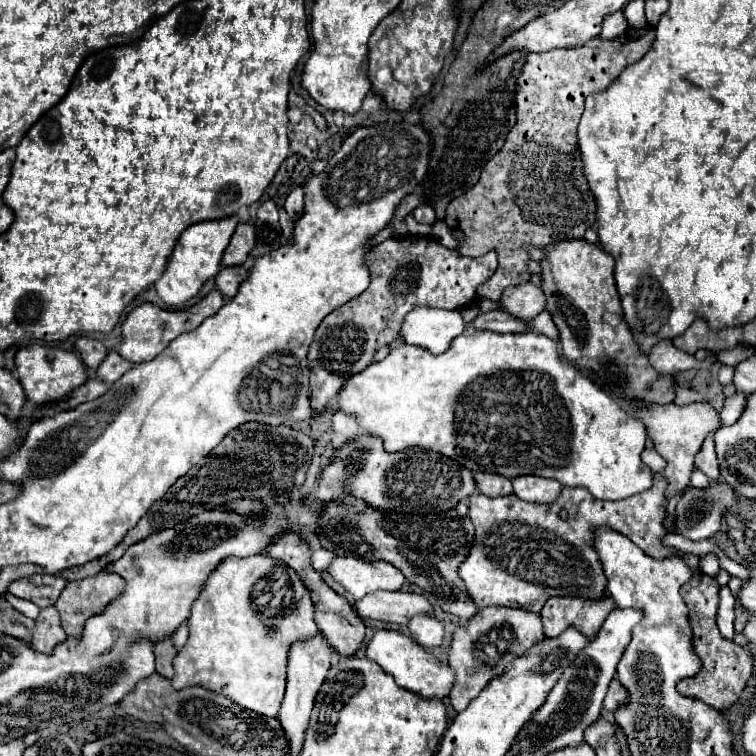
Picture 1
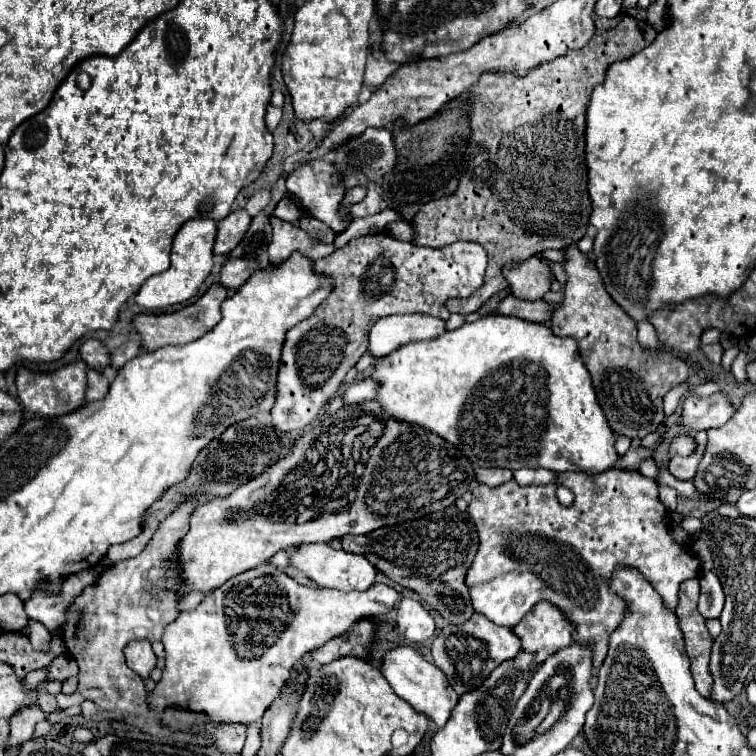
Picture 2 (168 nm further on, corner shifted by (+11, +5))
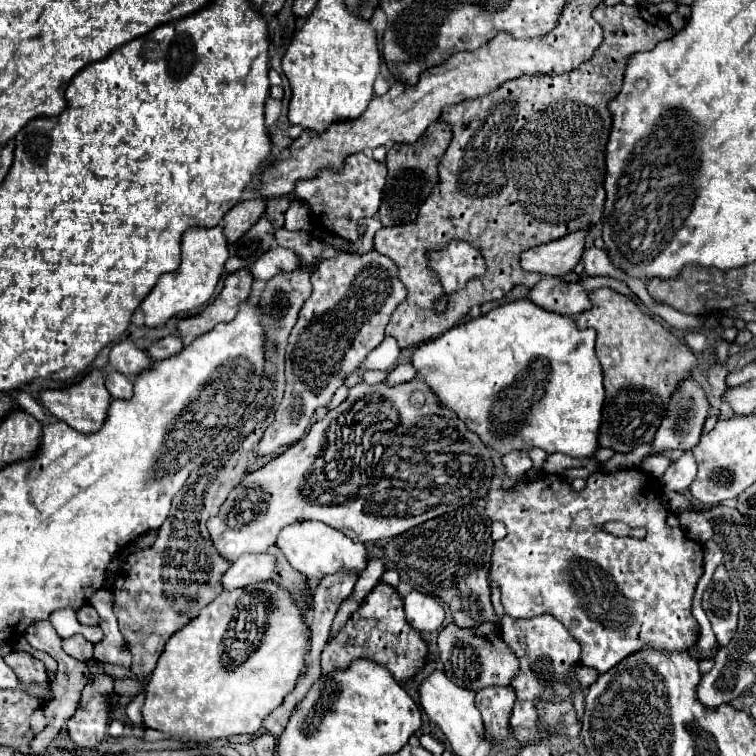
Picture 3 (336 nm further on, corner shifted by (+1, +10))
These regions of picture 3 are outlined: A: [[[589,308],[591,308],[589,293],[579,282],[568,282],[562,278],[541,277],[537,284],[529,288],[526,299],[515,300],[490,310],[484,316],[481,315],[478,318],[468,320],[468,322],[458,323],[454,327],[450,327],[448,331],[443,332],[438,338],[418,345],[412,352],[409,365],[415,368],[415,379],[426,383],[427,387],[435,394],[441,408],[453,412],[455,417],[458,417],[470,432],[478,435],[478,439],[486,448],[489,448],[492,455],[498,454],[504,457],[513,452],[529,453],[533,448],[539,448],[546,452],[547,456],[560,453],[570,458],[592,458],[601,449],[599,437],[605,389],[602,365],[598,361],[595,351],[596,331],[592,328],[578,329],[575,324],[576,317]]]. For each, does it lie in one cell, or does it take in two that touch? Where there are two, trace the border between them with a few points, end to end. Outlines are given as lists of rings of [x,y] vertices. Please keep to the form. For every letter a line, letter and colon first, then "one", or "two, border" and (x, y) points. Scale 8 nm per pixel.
A: two, border (526, 299), (550, 312), (567, 315), (574, 319)

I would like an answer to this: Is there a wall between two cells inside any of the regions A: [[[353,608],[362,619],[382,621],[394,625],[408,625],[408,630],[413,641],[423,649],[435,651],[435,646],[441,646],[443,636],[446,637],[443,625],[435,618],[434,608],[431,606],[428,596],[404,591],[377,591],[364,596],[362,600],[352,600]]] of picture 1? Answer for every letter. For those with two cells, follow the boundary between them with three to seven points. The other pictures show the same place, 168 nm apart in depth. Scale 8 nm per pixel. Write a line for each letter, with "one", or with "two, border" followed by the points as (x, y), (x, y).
A: two, border (433, 617), (425, 614), (416, 614), (407, 622), (408, 624)

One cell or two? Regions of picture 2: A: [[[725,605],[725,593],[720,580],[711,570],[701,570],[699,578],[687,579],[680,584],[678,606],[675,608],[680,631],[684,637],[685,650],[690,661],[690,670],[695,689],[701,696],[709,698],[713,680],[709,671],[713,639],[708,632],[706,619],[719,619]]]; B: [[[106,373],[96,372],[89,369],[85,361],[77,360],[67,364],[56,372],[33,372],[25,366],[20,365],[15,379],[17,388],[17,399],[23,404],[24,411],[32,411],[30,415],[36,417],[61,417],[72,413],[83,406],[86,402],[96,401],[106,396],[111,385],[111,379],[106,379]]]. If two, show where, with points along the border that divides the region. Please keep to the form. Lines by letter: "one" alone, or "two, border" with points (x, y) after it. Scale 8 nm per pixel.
A: two, border (699, 578), (699, 593), (696, 607), (697, 611), (705, 619)
B: two, border (89, 369), (86, 372), (86, 387), (84, 390), (84, 398), (87, 401)

